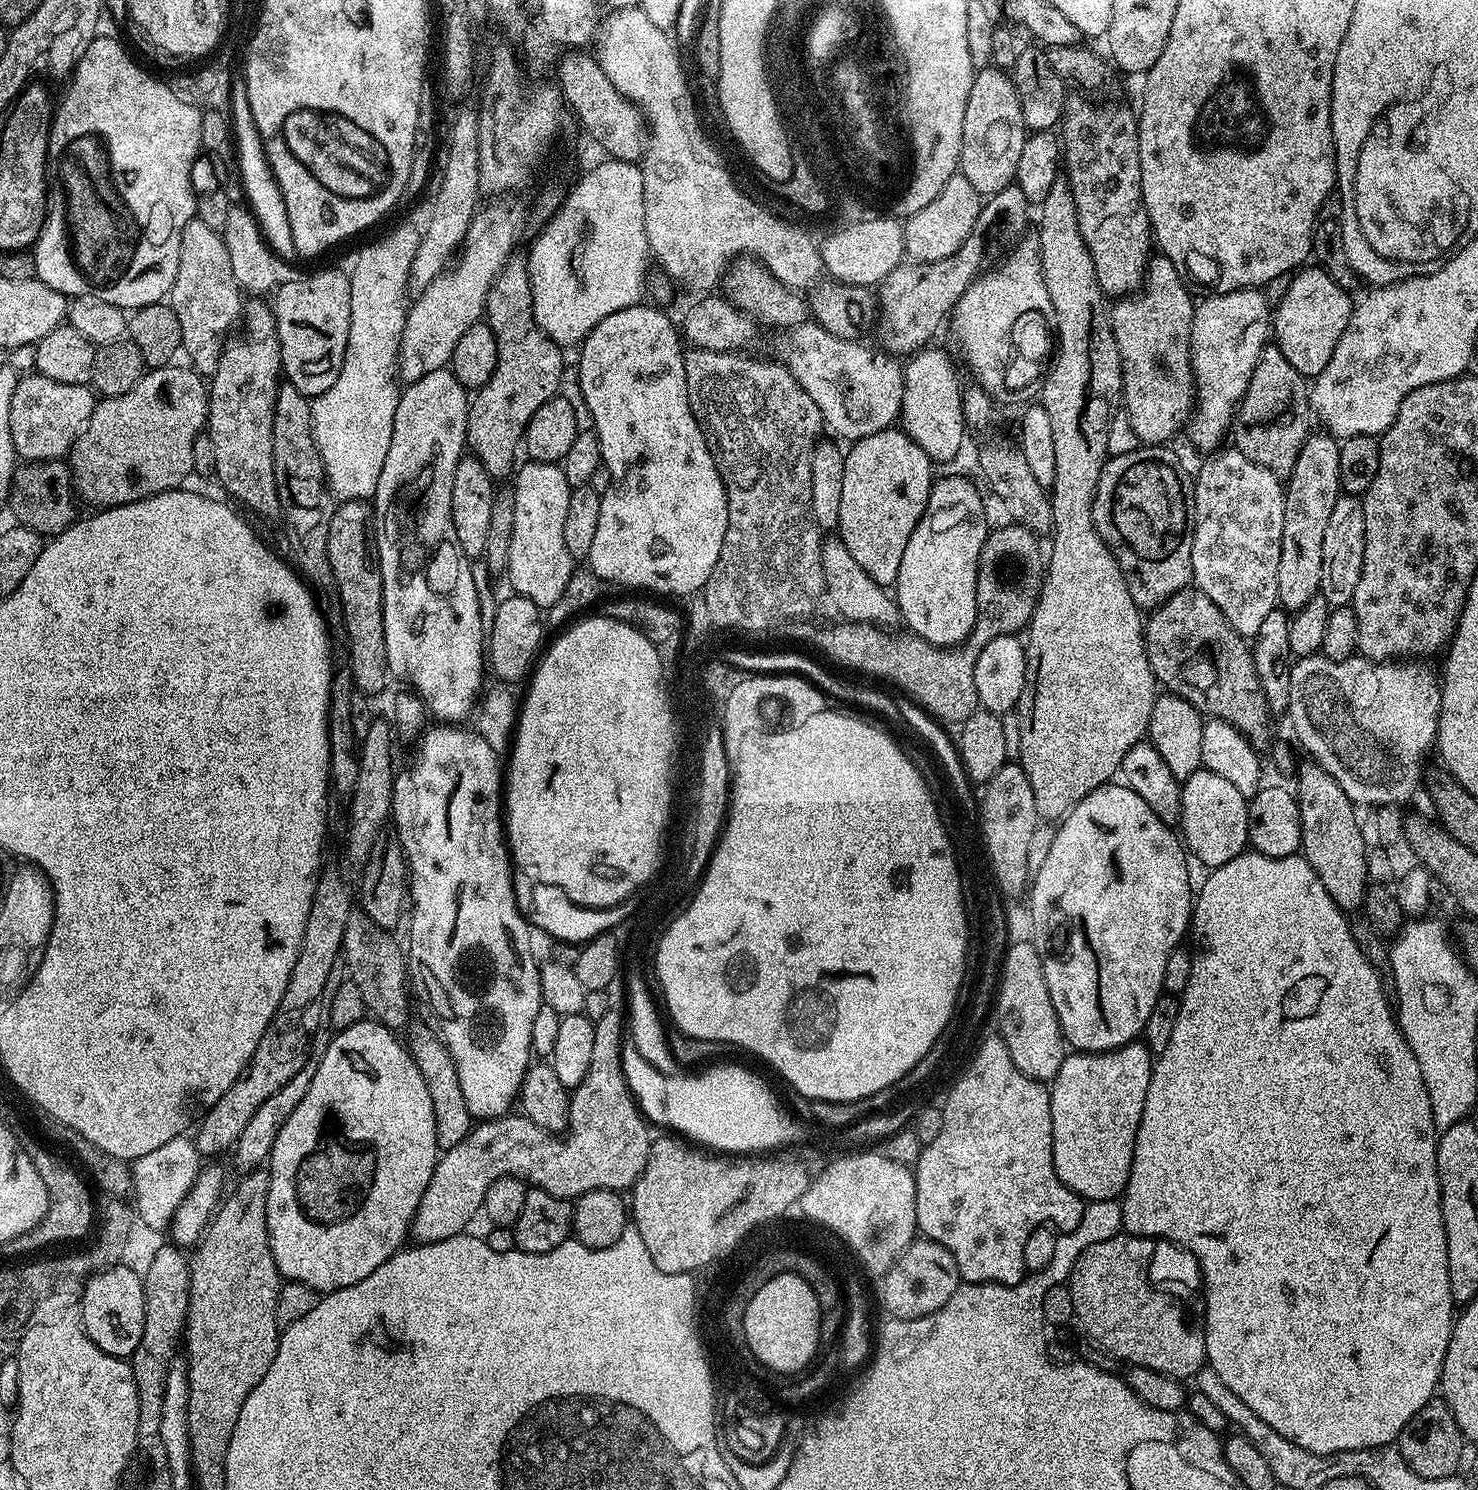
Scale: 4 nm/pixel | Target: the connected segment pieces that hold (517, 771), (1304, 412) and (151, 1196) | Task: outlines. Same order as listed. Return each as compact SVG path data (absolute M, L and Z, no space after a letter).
M603 614L591 616L577 619L571 627L564 630L569 632L562 633L553 642L552 649L548 653L545 651L535 665L528 697L524 702L522 700L518 712L514 743L510 748L512 765L509 768L507 765L506 768L506 843L511 855L532 856L532 865L527 866L526 876L540 876L540 880L552 880L552 884L568 888L568 896L584 900L584 910L608 908L611 904L616 906L621 903L620 892L612 892L612 888L608 888L608 876L596 876L596 880L592 880L592 872L584 876L584 864L592 868L596 860L628 860L628 856L636 856L636 852L624 852L624 848L640 848L640 880L652 872L652 864L656 864L656 839L660 837L660 824L664 824L664 808L668 808L668 760L672 753L672 720L668 720L668 704L664 704L664 690L668 687L664 678L666 666L658 658L658 650L654 650L652 643L641 632L634 630L634 626Z
M1275 346L1265 348L1258 366L1250 378L1246 394L1236 405L1236 415L1230 429L1231 443L1250 462L1266 466L1266 470L1284 478L1292 471L1298 454L1308 441L1308 416L1310 420L1310 384Z
M185 1134L178 1138L170 1138L158 1150L150 1150L150 1154L142 1154L142 1158L131 1161L132 1186L134 1189L134 1208L152 1228L167 1229L176 1217L178 1206L186 1198L187 1192L194 1186L202 1169L202 1157L196 1149L196 1141Z

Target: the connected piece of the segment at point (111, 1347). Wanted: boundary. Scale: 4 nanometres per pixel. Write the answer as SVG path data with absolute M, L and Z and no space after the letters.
M125 1266L104 1268L95 1272L84 1283L84 1292L78 1301L80 1321L89 1338L111 1356L131 1357L132 1352L142 1342L142 1326L146 1322L146 1302L144 1301L144 1282L139 1271Z

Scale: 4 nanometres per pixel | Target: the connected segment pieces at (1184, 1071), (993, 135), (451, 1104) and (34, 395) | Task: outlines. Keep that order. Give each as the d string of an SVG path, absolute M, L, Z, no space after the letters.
M1241 854L1230 862L1211 869L1207 873L1204 885L1199 885L1192 906L1192 922L1190 925L1190 941L1192 952L1192 969L1190 982L1179 997L1180 1009L1178 1022L1174 1026L1174 1035L1170 1038L1170 1046L1155 1057L1150 1078L1150 1090L1146 1090L1146 1106L1142 1110L1142 1122L1138 1126L1138 1134L1134 1142L1134 1154L1130 1166L1130 1178L1122 1193L1123 1231L1133 1236L1163 1238L1173 1240L1189 1248L1198 1258L1200 1269L1204 1275L1202 1301L1204 1300L1204 1354L1207 1367L1218 1370L1222 1382L1262 1418L1282 1438L1290 1438L1294 1446L1302 1446L1302 1450L1310 1450L1314 1454L1334 1454L1342 1450L1362 1450L1377 1448L1383 1444L1392 1444L1399 1437L1400 1431L1426 1406L1426 1402L1437 1395L1440 1382L1442 1362L1446 1358L1446 1346L1450 1342L1450 1334L1454 1323L1454 1301L1450 1290L1450 1266L1448 1265L1448 1247L1446 1246L1446 1226L1442 1222L1442 1206L1440 1205L1440 1175L1436 1161L1436 1142L1438 1129L1434 1122L1434 1114L1430 1110L1430 1094L1426 1094L1426 1082L1422 1082L1422 1066L1418 1066L1418 1058L1414 1058L1414 1050L1406 1042L1400 1032L1399 1023L1390 1003L1389 993L1384 991L1380 976L1370 966L1366 954L1354 942L1352 925L1349 917L1337 906L1334 898L1326 894L1326 886L1318 882L1312 875L1312 869L1307 867L1300 858L1270 858L1259 854Z
M995 66L979 69L972 78L970 98L966 98L966 118L962 118L959 175L973 184L981 198L991 198L1003 188L1013 187L1025 135L1022 106L1011 75Z
M424 1024L418 1025L406 1036L406 1047L411 1052L418 1070L422 1070L422 1078L430 1092L430 1102L434 1102L436 1143L441 1149L447 1150L458 1146L458 1142L466 1138L466 1134L474 1126L474 1117L466 1106L466 1098L462 1094L462 1085L458 1082L458 1070L454 1066L452 1055L443 1039L433 1029L432 1032Z
M39 374L21 375L10 401L10 433L17 457L28 460L24 462L63 461L97 403L97 393L87 384L54 382L54 378Z

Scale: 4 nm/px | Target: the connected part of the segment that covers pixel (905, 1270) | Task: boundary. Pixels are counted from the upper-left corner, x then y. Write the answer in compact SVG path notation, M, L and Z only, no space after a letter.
M921 1238L904 1260L895 1261L894 1266L890 1266L890 1270L879 1277L878 1283L880 1300L888 1311L887 1315L897 1320L910 1320L934 1314L934 1310L942 1310L962 1281L954 1254L950 1254L950 1250L938 1242Z

